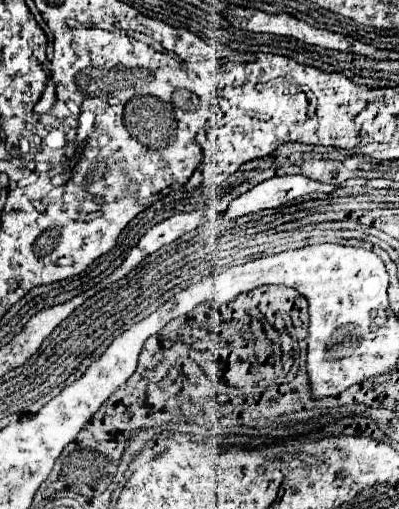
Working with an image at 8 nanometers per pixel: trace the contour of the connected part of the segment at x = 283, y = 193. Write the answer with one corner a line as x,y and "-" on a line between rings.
274,176
240,194
232,204
236,204
236,218
240,218
246,216
240,214
240,208
250,208
248,214
254,214
262,208
280,208
282,204
290,202
290,198
298,198
298,194
306,196
310,192
332,192
334,188
336,186
332,184
316,182
306,176

